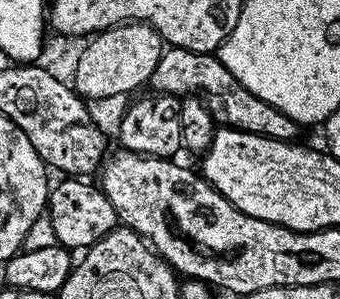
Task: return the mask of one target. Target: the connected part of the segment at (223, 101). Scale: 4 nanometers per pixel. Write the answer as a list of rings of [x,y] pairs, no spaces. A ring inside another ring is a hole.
[[[169,46],[160,56],[150,87],[153,92],[177,97],[201,95],[214,123],[220,127],[233,127],[246,133],[285,141],[295,140],[296,134],[302,131],[301,124],[286,117],[286,113],[274,109],[274,105],[262,101],[262,97],[254,97],[254,93],[239,83],[234,73],[230,73],[230,69],[226,69],[226,65],[222,65],[222,61],[212,53]]]

